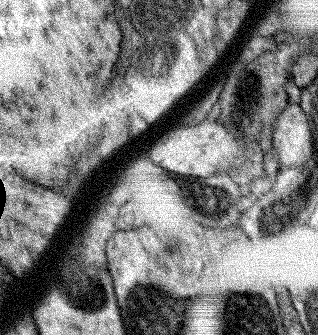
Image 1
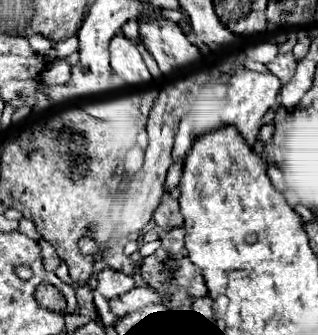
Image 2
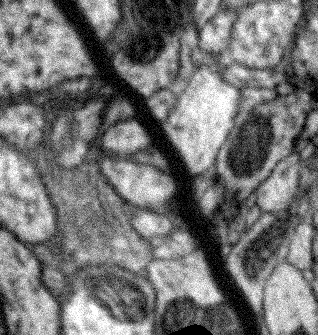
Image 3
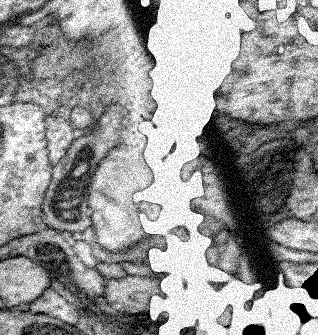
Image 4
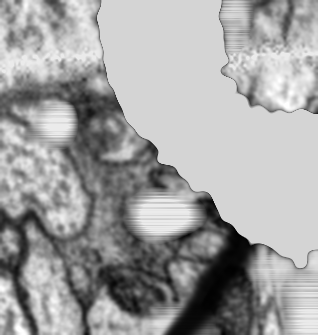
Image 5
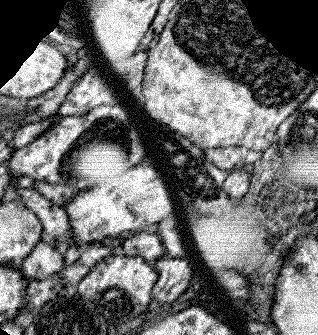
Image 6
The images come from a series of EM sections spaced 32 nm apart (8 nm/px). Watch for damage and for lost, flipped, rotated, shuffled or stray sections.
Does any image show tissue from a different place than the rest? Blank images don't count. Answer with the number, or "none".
2

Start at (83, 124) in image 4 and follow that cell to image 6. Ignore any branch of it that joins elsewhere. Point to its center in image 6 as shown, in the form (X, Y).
(236, 182)

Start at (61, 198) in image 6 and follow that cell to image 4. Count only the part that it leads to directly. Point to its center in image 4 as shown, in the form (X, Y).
(230, 247)

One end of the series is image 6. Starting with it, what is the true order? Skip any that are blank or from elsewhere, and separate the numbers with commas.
6, 3, 5, 1, 4

